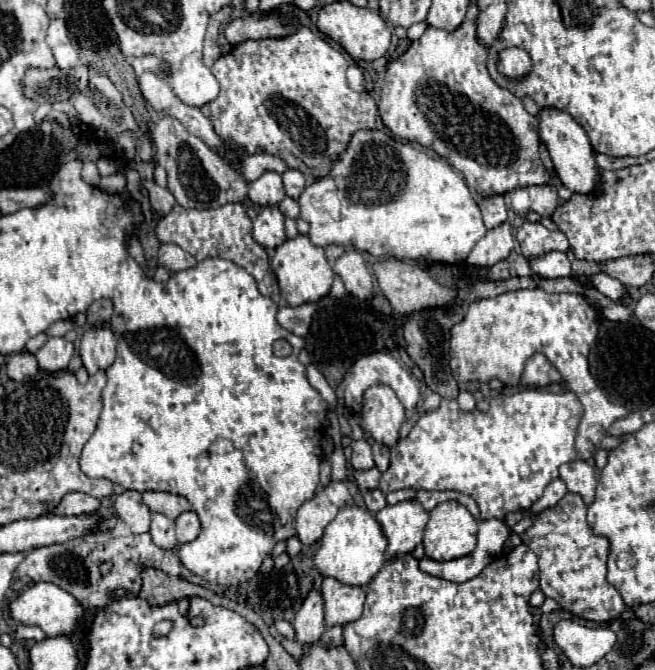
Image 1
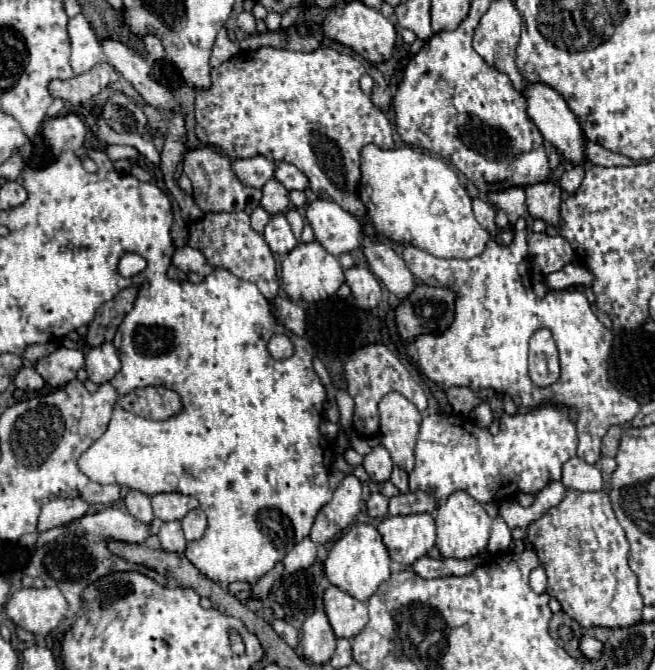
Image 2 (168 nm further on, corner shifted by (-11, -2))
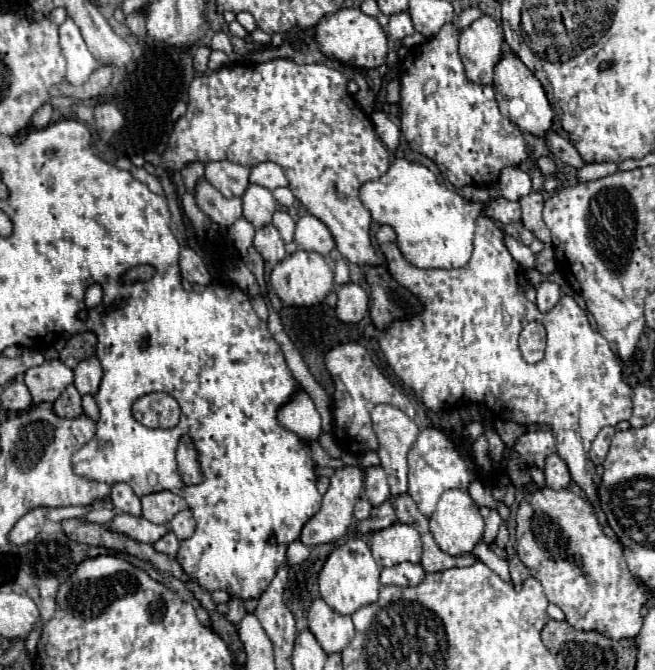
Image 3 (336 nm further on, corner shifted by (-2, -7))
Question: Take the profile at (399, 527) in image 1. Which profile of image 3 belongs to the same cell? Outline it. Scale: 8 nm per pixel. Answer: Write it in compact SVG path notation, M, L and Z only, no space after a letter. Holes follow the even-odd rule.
M394 523L372 535L370 549L380 567L392 567L404 561L420 563L422 541L414 525Z

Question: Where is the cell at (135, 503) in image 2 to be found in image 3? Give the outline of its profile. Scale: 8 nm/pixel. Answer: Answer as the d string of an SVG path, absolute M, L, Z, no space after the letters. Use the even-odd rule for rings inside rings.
M116 483L112 487L112 503L114 509L122 511L122 513L130 513L134 517L140 517L140 499L134 495L134 491L126 485L126 483Z

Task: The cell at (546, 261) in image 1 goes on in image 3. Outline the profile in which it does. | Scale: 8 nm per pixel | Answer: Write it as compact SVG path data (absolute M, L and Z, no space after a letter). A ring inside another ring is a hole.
M544 281L544 283L540 283L540 287L536 289L536 295L538 295L538 299L536 299L536 305L538 305L538 309L540 311L550 311L556 303L558 303L558 299L560 299L560 285L558 283L552 283L552 281Z

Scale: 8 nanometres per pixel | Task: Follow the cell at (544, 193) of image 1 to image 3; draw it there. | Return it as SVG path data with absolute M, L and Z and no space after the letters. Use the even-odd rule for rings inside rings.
M532 191L530 195L520 199L520 205L522 205L522 223L524 223L524 227L530 229L536 235L536 239L550 245L550 231L546 229L546 223L542 221L544 195L540 191Z

